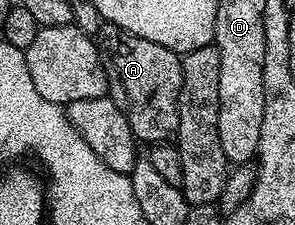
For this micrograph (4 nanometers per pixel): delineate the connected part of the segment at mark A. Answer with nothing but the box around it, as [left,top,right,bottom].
[96,23,182,143]

